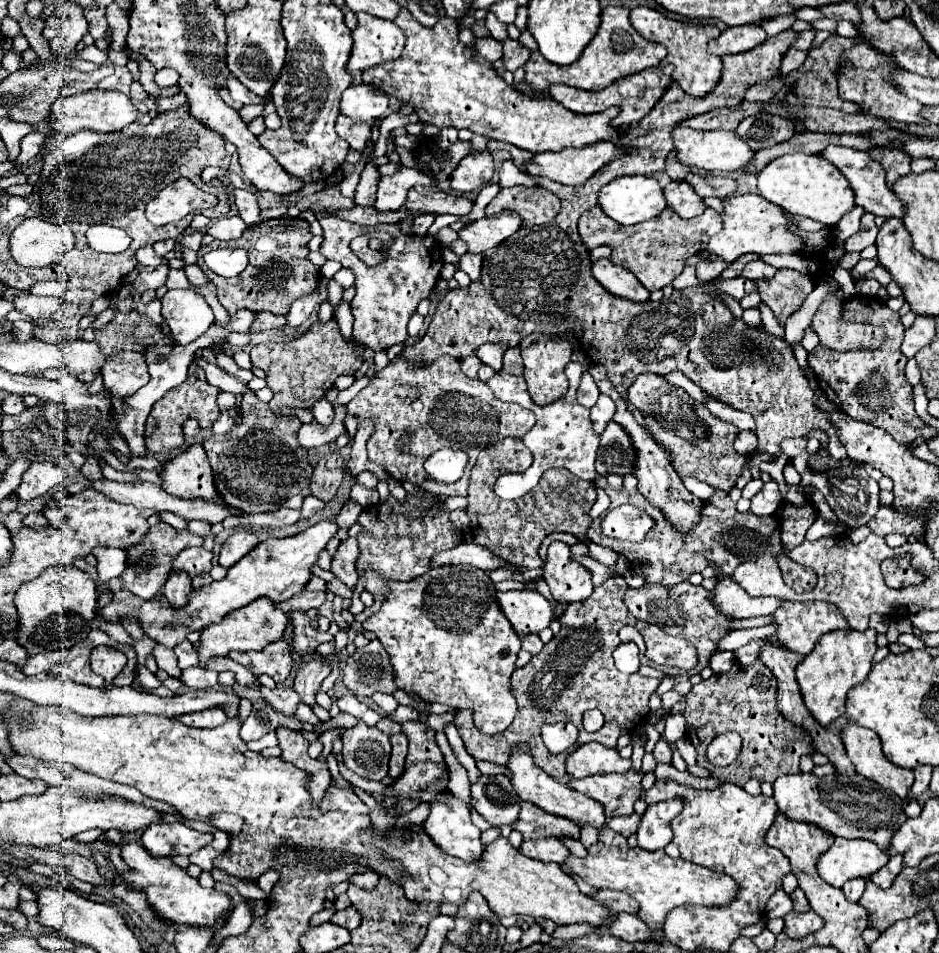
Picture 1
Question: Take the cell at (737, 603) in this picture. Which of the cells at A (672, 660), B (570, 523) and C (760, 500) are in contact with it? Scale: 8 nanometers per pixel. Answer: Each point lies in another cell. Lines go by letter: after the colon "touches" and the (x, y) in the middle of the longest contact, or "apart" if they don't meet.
A: apart
B: apart
C: apart

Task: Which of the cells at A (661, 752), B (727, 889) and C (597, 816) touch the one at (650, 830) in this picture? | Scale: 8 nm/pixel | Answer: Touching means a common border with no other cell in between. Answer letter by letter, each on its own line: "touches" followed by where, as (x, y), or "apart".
A: apart
B: touches (648, 849)
C: apart

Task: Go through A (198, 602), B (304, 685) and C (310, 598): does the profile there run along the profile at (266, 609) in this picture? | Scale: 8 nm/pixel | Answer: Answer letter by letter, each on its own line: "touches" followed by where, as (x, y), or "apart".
A: touches (240, 608)
B: apart
C: touches (280, 608)

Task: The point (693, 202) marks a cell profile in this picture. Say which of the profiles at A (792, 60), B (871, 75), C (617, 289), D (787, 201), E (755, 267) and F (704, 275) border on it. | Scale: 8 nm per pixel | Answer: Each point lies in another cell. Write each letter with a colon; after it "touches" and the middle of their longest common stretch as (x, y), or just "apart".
A: apart
B: apart
C: apart
D: apart
E: apart
F: apart

